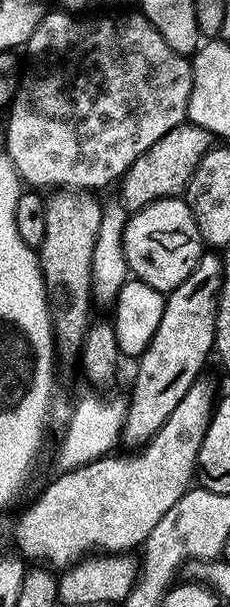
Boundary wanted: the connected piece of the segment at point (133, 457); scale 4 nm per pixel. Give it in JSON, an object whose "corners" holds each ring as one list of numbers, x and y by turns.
{"corners":[[198,380,188,389,186,396,178,400,178,408,170,412,166,424,162,424,158,433,135,452,113,453,111,456,95,458,85,466,60,472,37,496,36,503,17,520,16,546,21,550,19,553,25,559,34,558,38,561,35,563,47,564,53,571,63,572,81,555,91,551,88,550,91,546,100,546,96,548,104,552,128,552,133,549,131,546,139,547,150,536,158,520,165,516,193,485,197,477,198,448,202,448,202,440,206,436,213,409,214,397,212,398,211,388,204,380]]}

